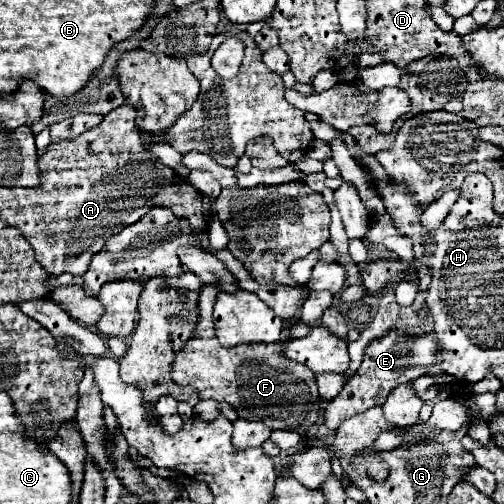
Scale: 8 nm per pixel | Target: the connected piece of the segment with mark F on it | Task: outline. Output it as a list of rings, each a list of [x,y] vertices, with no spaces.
[[[203,284],[199,292],[199,320],[193,336],[175,354],[171,380],[179,386],[191,384],[201,400],[229,402],[243,420],[271,424],[273,430],[293,430],[307,434],[321,414],[321,398],[315,384],[315,374],[299,362],[283,354],[283,346],[275,344],[239,344],[225,348],[219,344],[213,326],[213,304],[219,294],[217,284]]]

